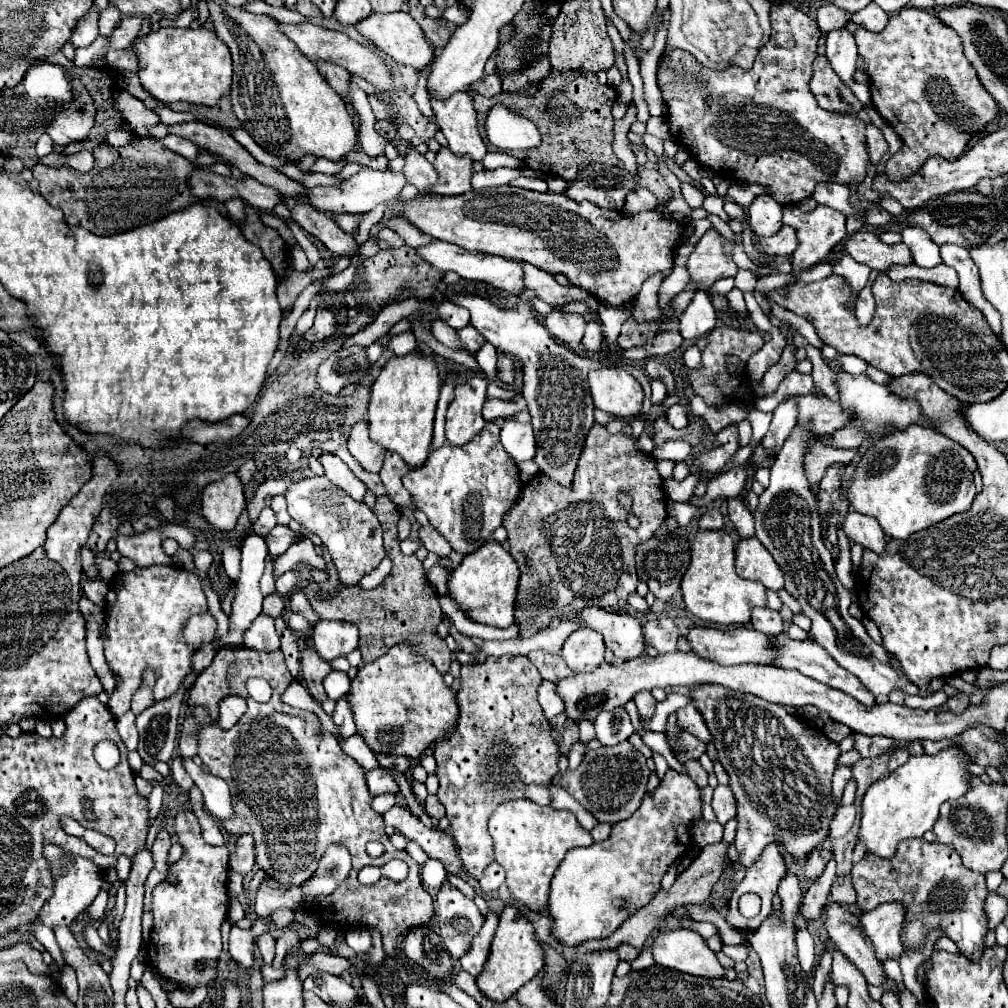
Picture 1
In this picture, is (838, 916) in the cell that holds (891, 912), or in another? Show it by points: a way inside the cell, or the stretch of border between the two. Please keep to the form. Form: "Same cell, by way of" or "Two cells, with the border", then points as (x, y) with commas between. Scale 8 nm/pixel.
Two cells, with the border (858, 915), (863, 932), (868, 937), (869, 942), (872, 942), (876, 959), (883, 964)

